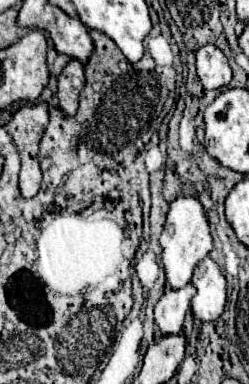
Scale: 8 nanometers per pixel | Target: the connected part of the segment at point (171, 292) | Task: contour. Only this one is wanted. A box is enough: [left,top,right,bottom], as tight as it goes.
[155,284,195,334]

